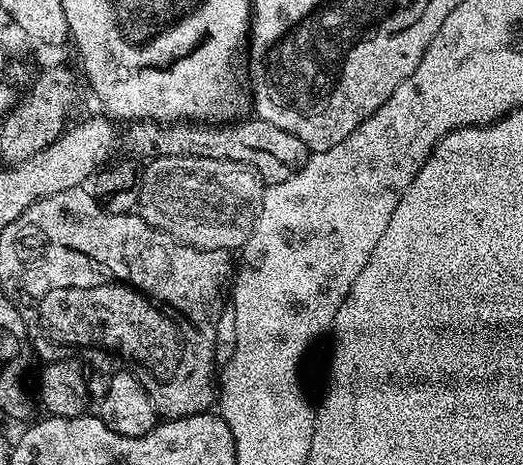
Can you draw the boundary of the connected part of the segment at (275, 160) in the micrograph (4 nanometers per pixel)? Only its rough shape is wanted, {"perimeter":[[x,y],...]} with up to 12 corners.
{"perimeter":[[255,117],[219,125],[136,121],[137,161],[201,155],[250,165],[268,185],[304,168],[304,142]]}

